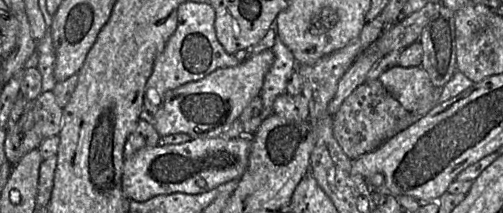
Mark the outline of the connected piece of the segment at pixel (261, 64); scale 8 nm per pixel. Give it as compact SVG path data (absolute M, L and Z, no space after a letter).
M264 50L251 54L234 67L219 68L203 79L169 91L160 111L152 119L157 133L161 137L177 133L185 133L191 138L223 137L253 98L260 95L273 60L273 51Z

